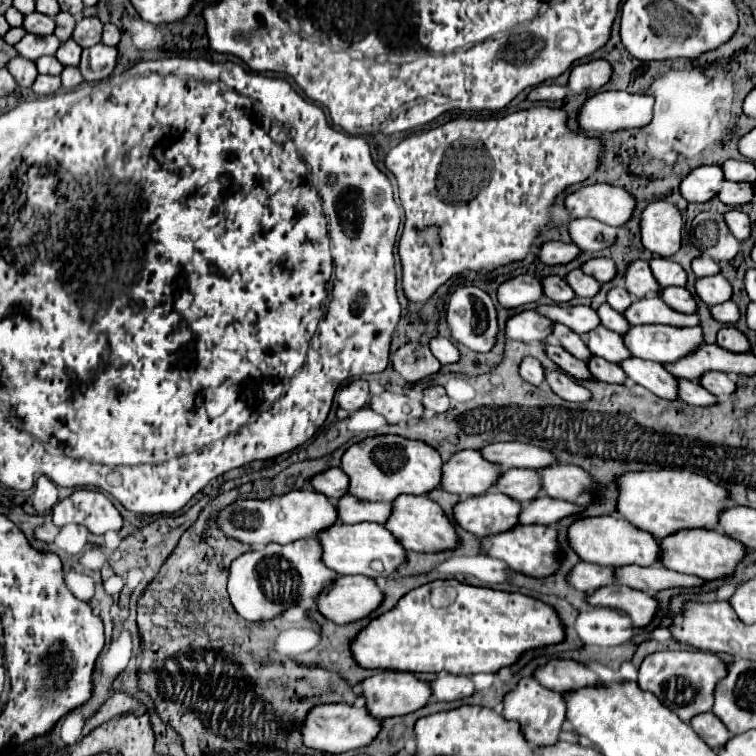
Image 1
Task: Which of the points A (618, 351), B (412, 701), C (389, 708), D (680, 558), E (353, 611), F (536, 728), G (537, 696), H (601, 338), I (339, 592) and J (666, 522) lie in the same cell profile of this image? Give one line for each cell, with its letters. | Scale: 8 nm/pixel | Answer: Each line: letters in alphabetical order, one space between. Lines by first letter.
A H
B C
D
E I
F G
J

